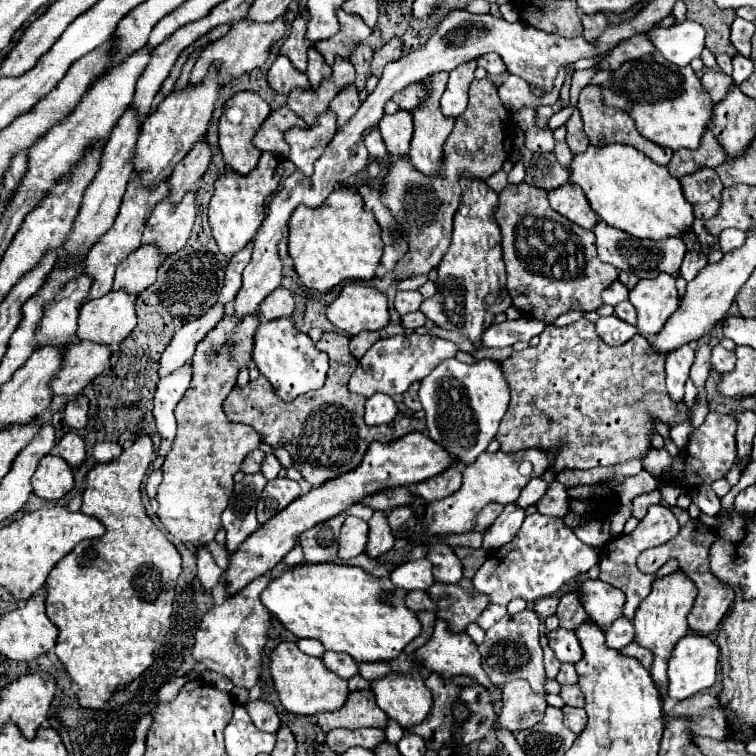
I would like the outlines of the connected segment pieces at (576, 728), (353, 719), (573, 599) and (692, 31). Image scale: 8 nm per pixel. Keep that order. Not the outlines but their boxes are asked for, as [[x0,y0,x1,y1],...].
[[563,705,585,733],[315,691,387,733],[555,593,589,631],[649,21,705,67]]

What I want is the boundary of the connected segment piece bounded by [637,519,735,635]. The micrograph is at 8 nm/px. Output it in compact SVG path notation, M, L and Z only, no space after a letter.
M691 519L685 527L681 527L681 531L677 533L677 537L673 541L667 541L661 547L653 547L647 549L645 553L641 553L641 557L637 559L637 567L645 573L653 573L657 571L657 561L669 561L669 559L677 559L679 561L679 569L695 583L697 587L697 599L695 605L689 613L689 629L701 635L709 635L717 629L719 621L725 617L727 609L733 603L733 589L729 585L725 585L721 579L717 579L709 567L709 549L715 541L715 531L711 527L707 527L703 521L699 519Z

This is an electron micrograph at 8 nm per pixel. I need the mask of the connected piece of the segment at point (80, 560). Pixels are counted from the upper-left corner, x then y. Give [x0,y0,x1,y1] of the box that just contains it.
[45,435,181,709]

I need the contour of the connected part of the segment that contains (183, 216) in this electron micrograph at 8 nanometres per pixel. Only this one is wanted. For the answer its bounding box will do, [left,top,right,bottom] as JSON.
[141,193,197,257]

